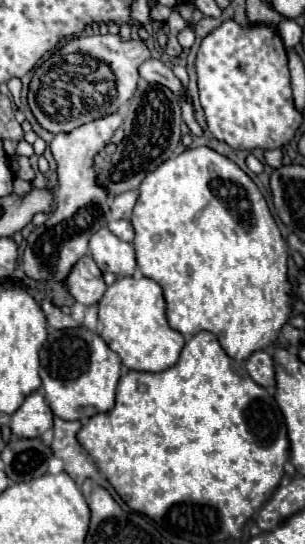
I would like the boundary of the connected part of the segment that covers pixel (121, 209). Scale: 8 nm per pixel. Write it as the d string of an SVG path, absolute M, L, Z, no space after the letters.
M129 190L123 192L119 196L115 196L115 200L111 202L111 216L113 218L129 218L133 212L133 206L137 202L137 190Z

